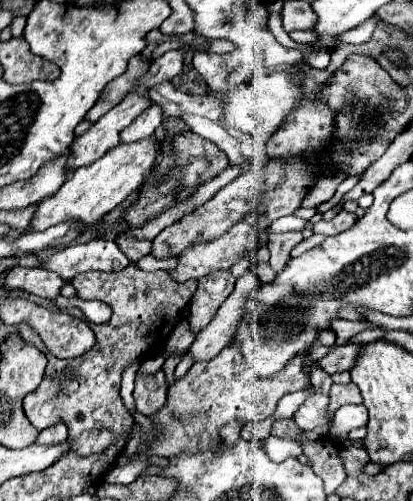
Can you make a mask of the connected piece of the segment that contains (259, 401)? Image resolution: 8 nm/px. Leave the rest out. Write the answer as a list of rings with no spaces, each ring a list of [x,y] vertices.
[[[233,341],[217,357],[209,361],[197,361],[183,379],[169,387],[165,407],[153,417],[155,423],[165,429],[165,435],[159,437],[149,449],[145,449],[141,433],[139,451],[149,451],[151,455],[159,457],[203,453],[221,441],[221,427],[229,423],[245,427],[249,421],[269,419],[273,417],[275,407],[283,395],[301,391],[309,385],[309,375],[305,373],[305,359],[309,353],[307,349],[293,357],[287,369],[277,373],[273,379],[261,379],[259,373],[251,373],[237,345],[239,343]]]

